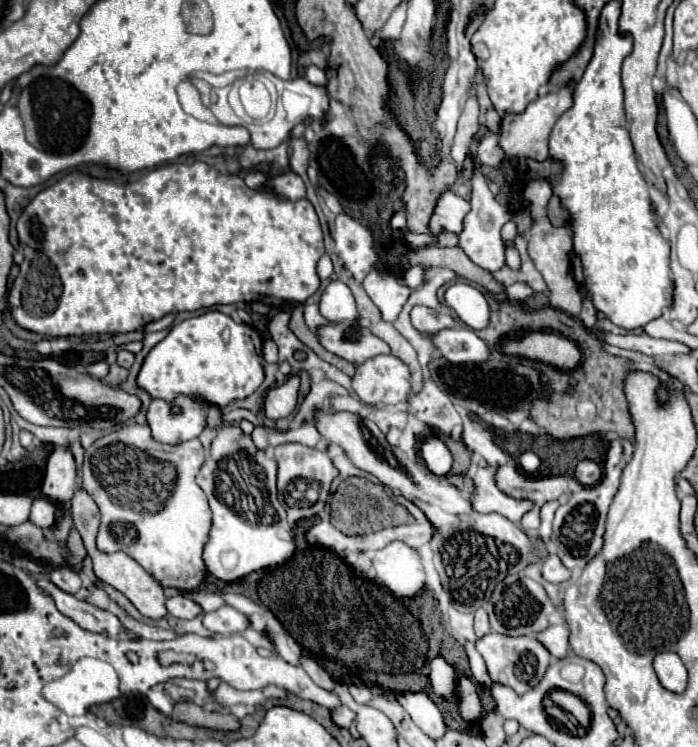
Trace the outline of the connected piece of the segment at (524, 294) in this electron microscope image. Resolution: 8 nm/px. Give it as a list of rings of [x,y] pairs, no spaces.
[[[515,283],[506,289],[507,297],[512,302],[524,302],[525,299],[531,296],[535,290],[529,284]]]

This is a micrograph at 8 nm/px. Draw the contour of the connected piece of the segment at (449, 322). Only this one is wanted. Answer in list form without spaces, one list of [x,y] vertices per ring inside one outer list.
[[[413,306],[411,308],[411,322],[425,336],[435,334],[443,328],[453,328],[455,326],[453,318],[447,312],[431,310],[431,308],[425,308],[425,306]]]

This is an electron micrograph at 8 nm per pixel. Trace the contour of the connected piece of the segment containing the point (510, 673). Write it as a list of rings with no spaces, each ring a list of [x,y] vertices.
[[[489,632],[489,634],[475,640],[475,648],[479,650],[479,654],[485,660],[489,678],[495,684],[503,684],[503,686],[513,688],[517,694],[525,694],[527,690],[531,690],[539,684],[539,680],[543,678],[543,674],[549,666],[549,658],[551,658],[547,648],[535,636],[513,638],[513,636],[507,636],[507,634]]]

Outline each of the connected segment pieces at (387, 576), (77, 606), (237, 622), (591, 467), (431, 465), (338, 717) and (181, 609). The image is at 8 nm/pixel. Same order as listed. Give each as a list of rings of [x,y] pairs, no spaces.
[[[391,542],[375,552],[373,566],[377,578],[397,596],[415,598],[425,590],[427,578],[419,554],[405,542]]]
[[[37,580],[37,582],[39,582],[39,588],[43,588],[49,596],[55,598],[57,608],[65,616],[75,620],[81,628],[91,630],[91,632],[107,632],[109,636],[117,636],[117,634],[125,632],[123,624],[113,614],[109,614],[107,610],[101,610],[101,608],[97,608],[85,600],[79,600],[69,592],[63,592],[61,588],[53,586],[51,580]]]
[[[223,606],[215,612],[207,612],[203,618],[203,624],[207,630],[211,630],[213,634],[219,634],[219,636],[239,634],[249,626],[247,616],[243,616],[239,610],[235,610],[231,606]]]
[[[582,460],[577,464],[575,478],[586,486],[595,485],[600,478],[598,475],[597,464],[590,460]]]
[[[431,432],[429,436],[425,436],[419,446],[421,446],[421,458],[429,472],[437,476],[449,474],[453,458],[451,458],[449,448],[445,446],[445,442],[439,438],[437,432]]]
[[[339,706],[339,708],[331,710],[331,720],[333,720],[337,726],[343,726],[343,724],[345,724],[345,728],[349,728],[349,724],[351,724],[353,718],[355,718],[355,714],[353,714],[347,706]]]
[[[177,594],[169,598],[167,610],[171,616],[177,616],[177,618],[195,618],[197,614],[203,612],[203,608],[195,600],[191,600],[189,594]]]

